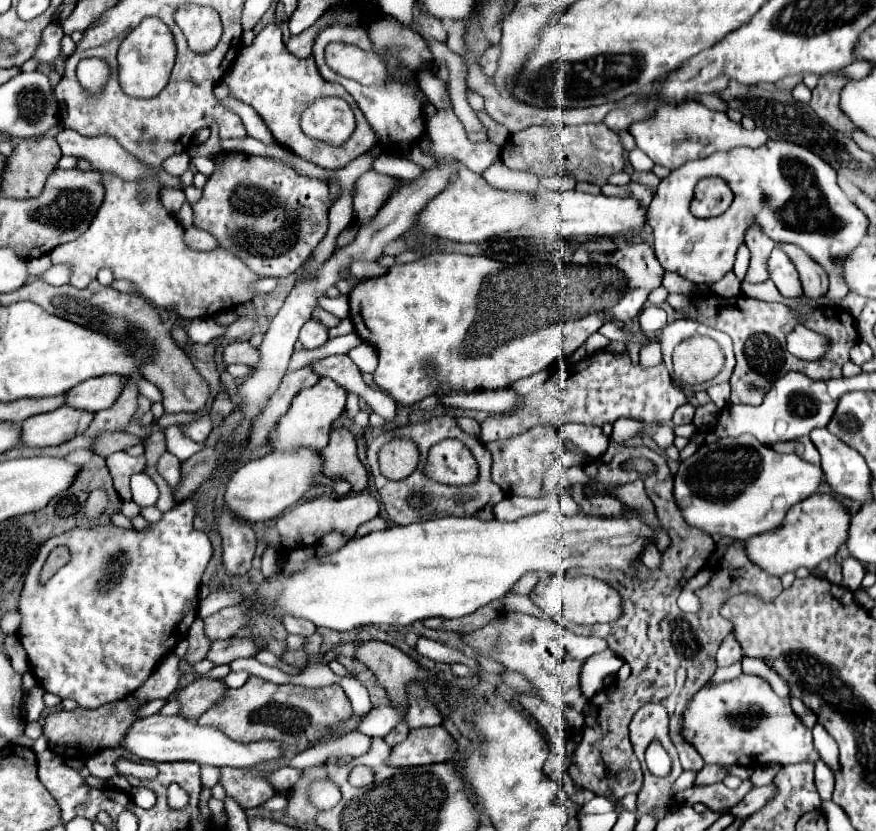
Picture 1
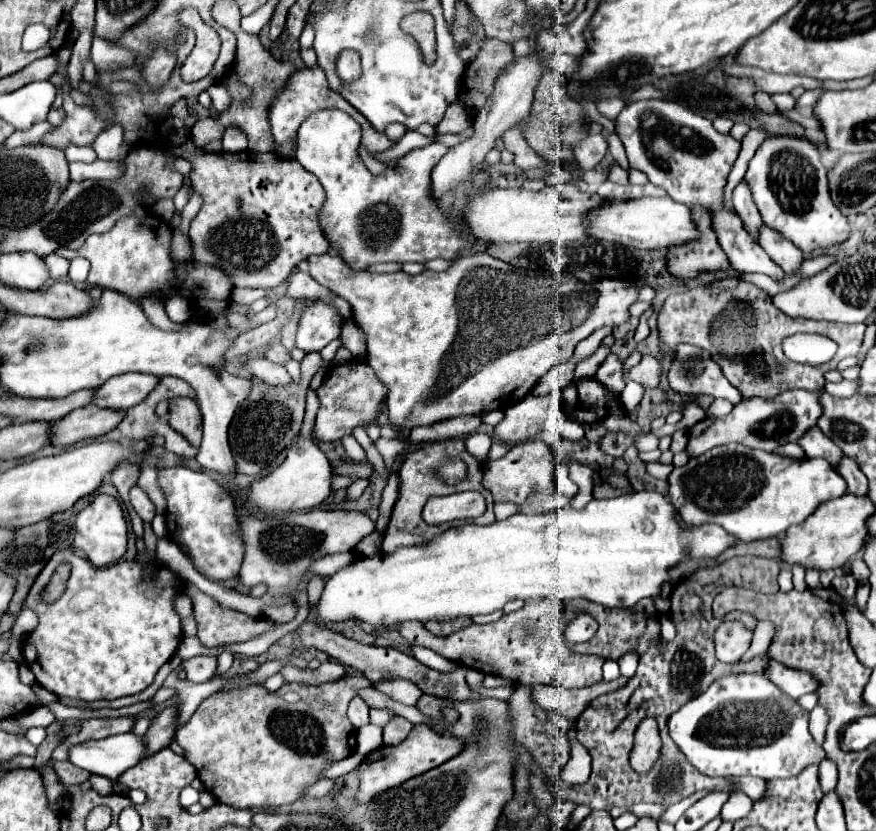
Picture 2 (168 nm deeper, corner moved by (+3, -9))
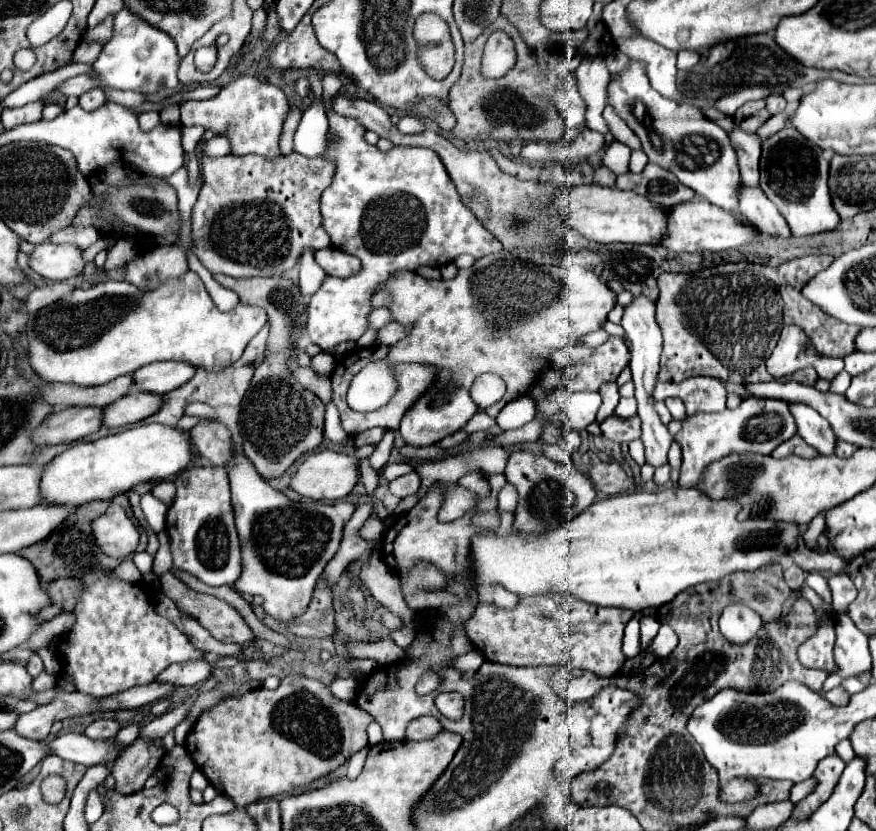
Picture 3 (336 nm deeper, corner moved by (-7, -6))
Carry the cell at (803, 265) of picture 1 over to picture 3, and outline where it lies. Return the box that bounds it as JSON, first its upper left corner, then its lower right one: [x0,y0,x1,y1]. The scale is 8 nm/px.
[740,187,792,239]

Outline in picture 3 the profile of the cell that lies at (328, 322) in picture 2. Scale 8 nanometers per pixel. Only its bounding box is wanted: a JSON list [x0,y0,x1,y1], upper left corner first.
[306,111,502,351]

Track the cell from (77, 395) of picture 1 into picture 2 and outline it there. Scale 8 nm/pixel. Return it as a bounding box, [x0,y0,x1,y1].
[96,372,160,410]

